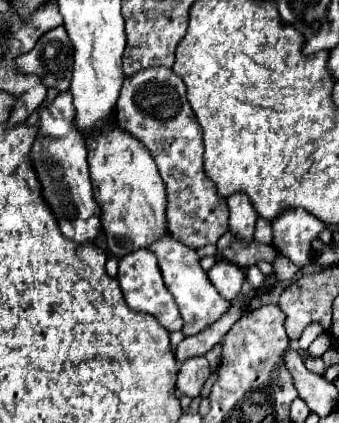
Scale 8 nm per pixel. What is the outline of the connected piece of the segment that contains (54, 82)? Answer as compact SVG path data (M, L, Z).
M62 26L40 36L40 42L16 58L16 70L24 76L40 76L46 88L68 92L72 78L72 44Z

